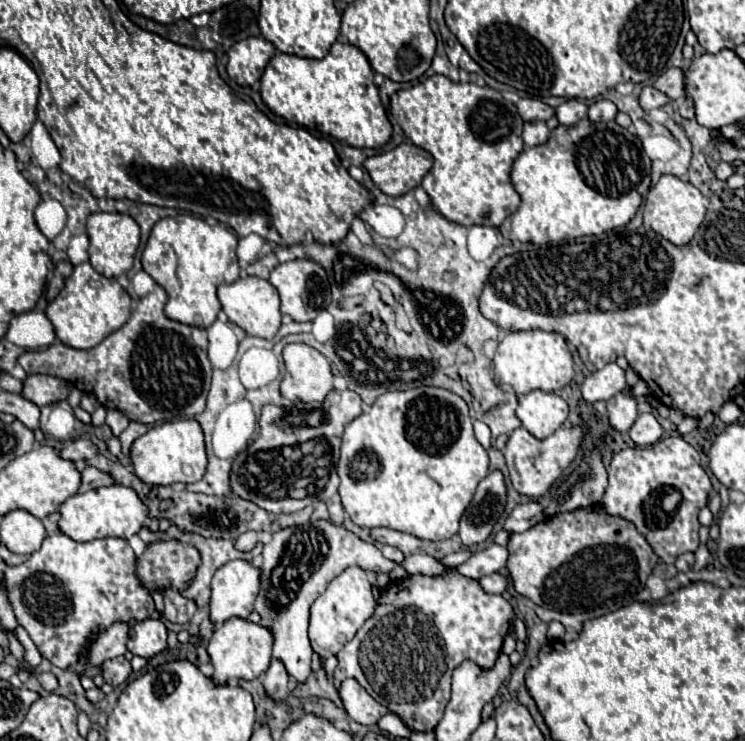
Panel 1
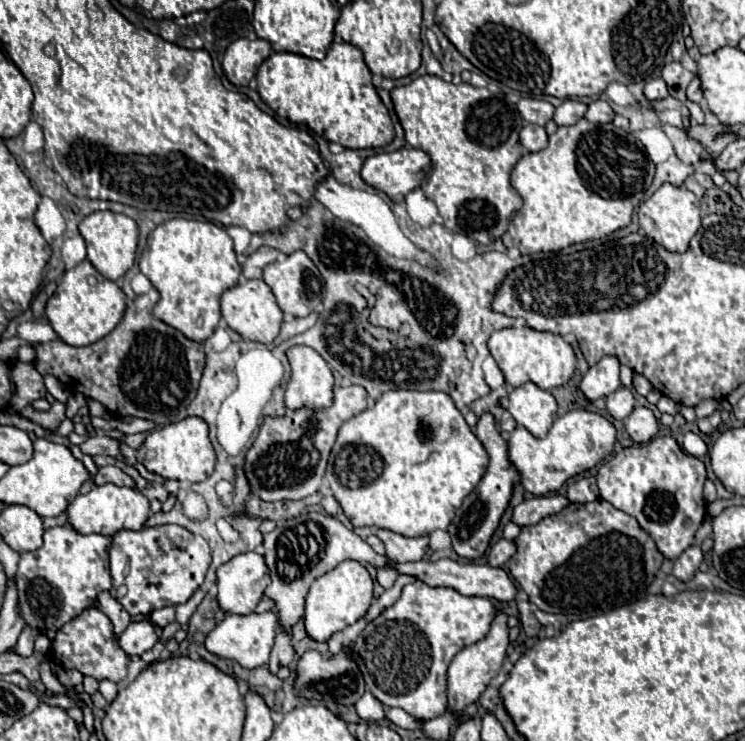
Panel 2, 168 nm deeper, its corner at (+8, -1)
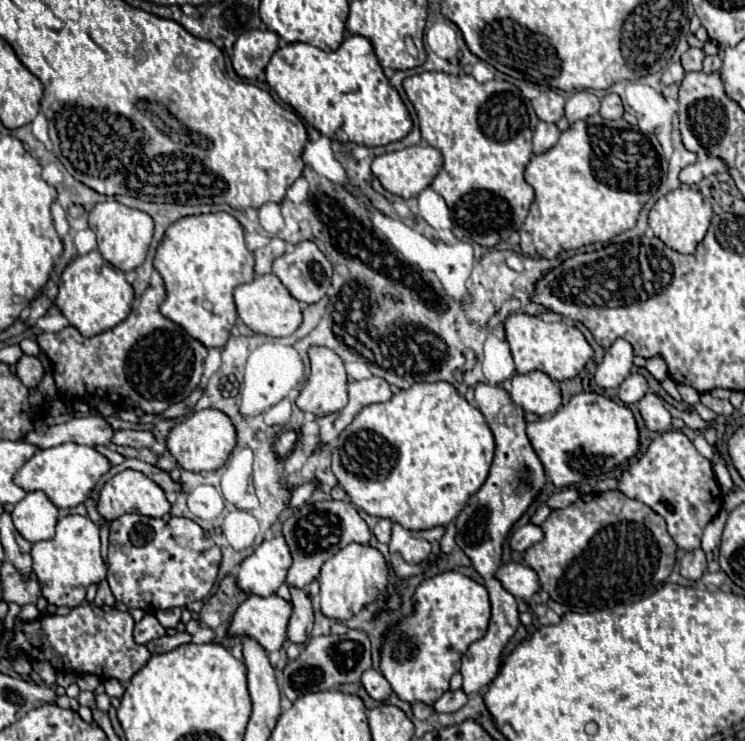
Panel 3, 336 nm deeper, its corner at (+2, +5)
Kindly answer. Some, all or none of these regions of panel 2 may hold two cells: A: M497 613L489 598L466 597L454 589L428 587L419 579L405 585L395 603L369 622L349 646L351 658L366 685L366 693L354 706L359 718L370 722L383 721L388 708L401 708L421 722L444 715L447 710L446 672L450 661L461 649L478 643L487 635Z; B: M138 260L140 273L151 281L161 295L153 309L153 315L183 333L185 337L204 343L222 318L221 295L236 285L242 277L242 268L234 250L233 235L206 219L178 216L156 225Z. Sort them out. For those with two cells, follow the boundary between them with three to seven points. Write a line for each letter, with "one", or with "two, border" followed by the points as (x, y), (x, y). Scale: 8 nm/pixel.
A: two, border (366, 690), (376, 698), (386, 708)
B: one

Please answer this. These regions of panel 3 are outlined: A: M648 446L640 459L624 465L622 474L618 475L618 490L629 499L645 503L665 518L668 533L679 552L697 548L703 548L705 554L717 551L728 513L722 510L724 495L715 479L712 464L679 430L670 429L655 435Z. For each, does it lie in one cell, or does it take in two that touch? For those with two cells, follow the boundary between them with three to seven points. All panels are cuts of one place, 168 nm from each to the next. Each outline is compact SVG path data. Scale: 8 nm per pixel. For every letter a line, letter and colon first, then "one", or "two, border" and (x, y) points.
A: two, border (722, 510), (702, 530), (700, 547)

